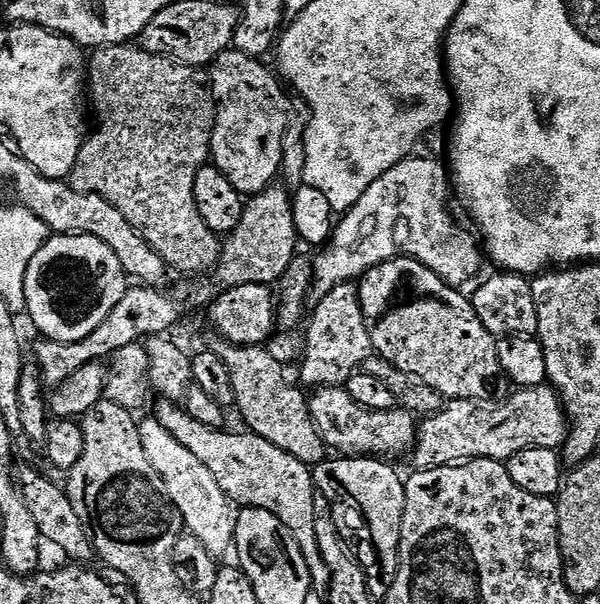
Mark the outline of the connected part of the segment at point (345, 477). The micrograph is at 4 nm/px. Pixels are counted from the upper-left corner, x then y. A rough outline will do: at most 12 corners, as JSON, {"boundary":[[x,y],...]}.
{"boundary":[[340,455],[312,469],[364,509],[379,568],[396,573],[403,476],[376,457]]}

